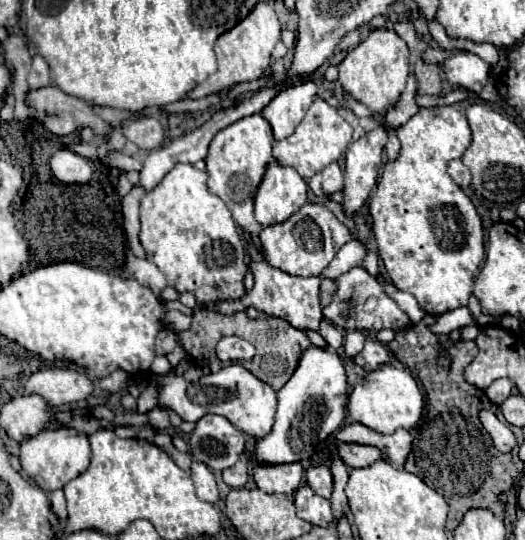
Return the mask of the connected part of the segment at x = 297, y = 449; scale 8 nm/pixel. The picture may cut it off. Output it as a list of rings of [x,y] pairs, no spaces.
[[[310,346],[302,352],[292,378],[278,390],[278,412],[272,432],[256,444],[256,462],[298,462],[310,458],[316,444],[342,428],[348,402],[348,382],[344,362],[336,350]]]

